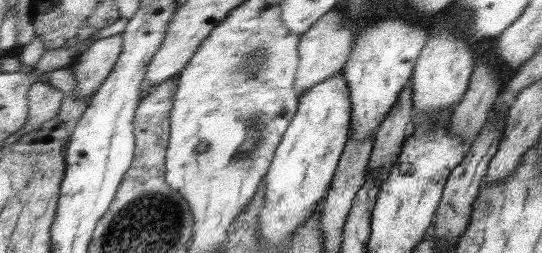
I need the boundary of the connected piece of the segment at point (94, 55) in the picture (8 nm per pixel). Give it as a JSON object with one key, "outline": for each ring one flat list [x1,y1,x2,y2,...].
{"outline":[[116,34,96,40,88,50,81,51,71,68,78,80,74,99,85,100,89,94,93,94,93,91,95,92,100,87,101,83,107,80,122,50,122,36]]}

